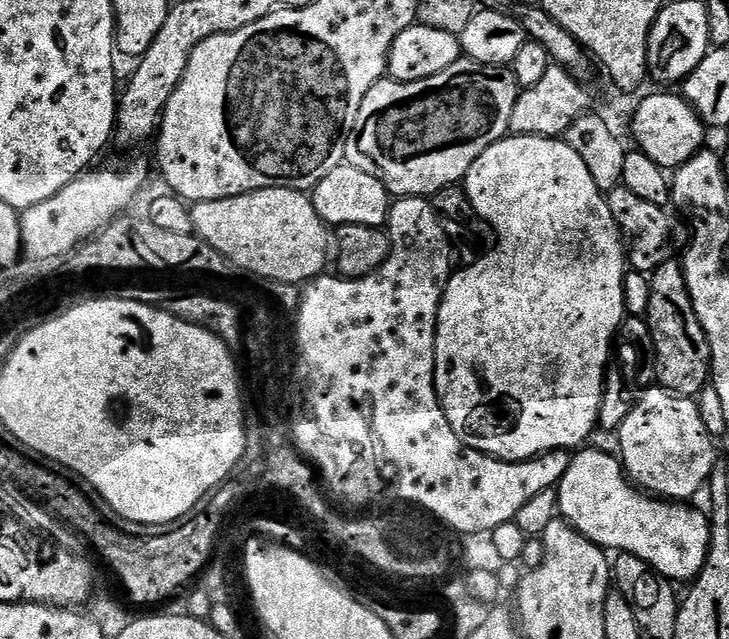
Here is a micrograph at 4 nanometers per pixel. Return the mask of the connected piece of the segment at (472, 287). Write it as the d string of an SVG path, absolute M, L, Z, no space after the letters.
M507 135L494 146L490 146L478 159L474 162L474 166L470 166L468 175L462 181L464 193L470 198L470 202L474 206L477 217L481 221L485 220L490 227L496 231L496 245L485 254L481 260L476 260L475 250L464 240L455 243L452 250L452 264L456 271L453 271L448 285L444 291L444 297L440 303L438 310L438 326L436 327L436 393L440 399L440 404L444 407L444 417L450 422L450 426L458 434L460 441L466 446L470 446L479 452L485 452L487 456L492 456L496 460L534 460L544 455L545 452L559 452L561 450L576 450L581 446L587 445L588 440L592 436L592 431L597 431L600 423L600 411L603 406L603 396L605 390L606 377L610 371L608 365L608 355L612 352L612 339L618 336L621 331L621 325L626 319L624 311L624 278L626 275L626 241L621 233L618 222L614 218L614 214L608 205L608 197L605 193L598 190L598 186L594 182L594 178L590 178L590 170L586 166L586 162L582 162L582 158L578 158L578 154L574 154L574 150L563 139L549 138L547 136L514 136Z

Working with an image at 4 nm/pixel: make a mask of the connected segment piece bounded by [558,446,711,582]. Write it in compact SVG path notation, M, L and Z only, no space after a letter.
M585 447L572 457L566 474L560 479L558 495L560 497L559 515L577 528L590 542L598 547L611 550L616 554L637 556L652 567L653 572L673 581L695 581L707 560L708 543L711 538L709 517L696 508L688 508L687 503L673 502L657 498L639 488L628 479L623 464L615 455L603 452L600 448Z

